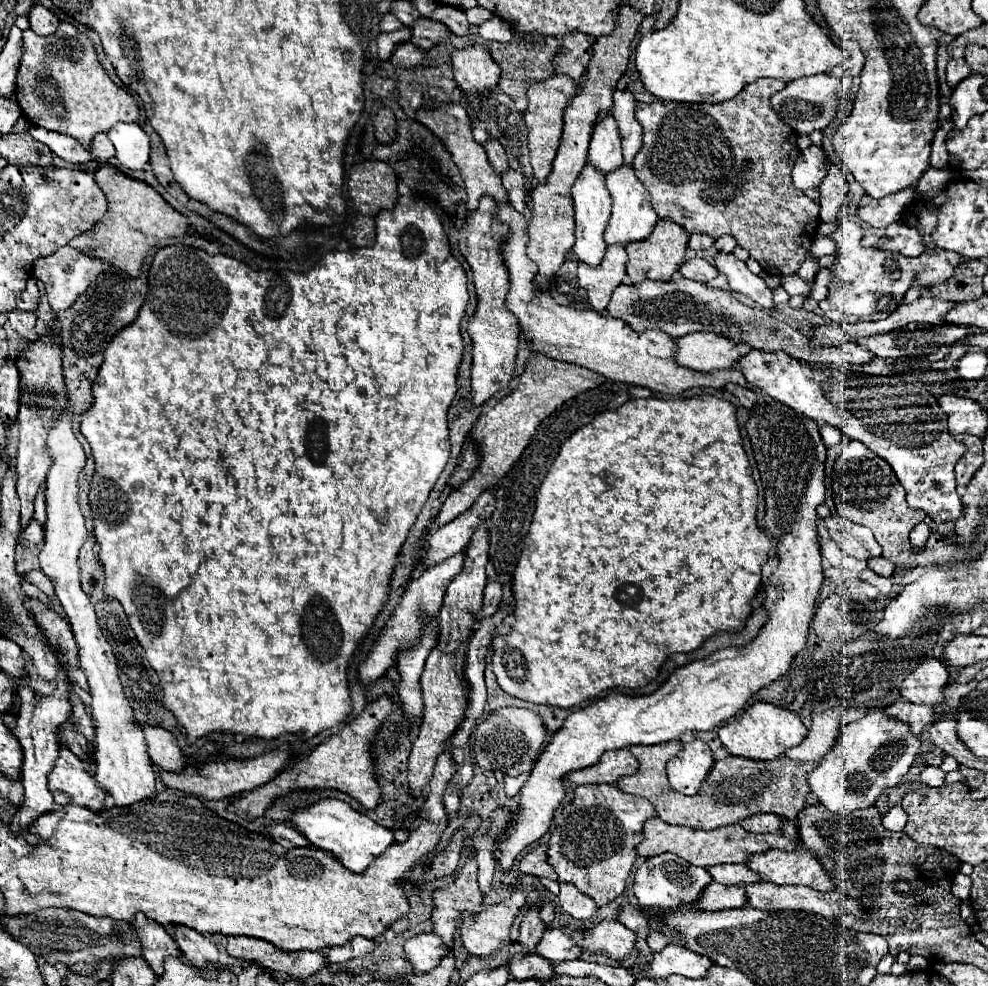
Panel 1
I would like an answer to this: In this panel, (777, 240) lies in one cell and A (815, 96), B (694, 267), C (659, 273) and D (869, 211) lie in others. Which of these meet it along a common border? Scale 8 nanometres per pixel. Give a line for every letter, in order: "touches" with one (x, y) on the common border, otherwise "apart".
A: touches (778, 114)
B: apart
C: touches (675, 222)
D: apart

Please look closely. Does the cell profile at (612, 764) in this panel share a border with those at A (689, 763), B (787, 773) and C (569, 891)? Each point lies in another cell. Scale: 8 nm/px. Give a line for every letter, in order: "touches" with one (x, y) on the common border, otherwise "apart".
A: apart
B: touches (637, 767)
C: apart

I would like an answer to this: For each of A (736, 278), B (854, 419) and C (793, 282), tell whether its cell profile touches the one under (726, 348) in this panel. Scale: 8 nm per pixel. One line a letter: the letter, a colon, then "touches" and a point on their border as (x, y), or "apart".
A: apart
B: touches (741, 357)
C: apart

